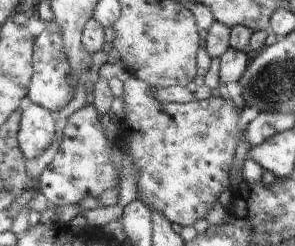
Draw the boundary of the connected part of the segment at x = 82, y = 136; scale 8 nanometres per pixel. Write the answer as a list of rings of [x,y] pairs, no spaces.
[[[85,105],[67,119],[59,151],[39,179],[41,199],[51,201],[55,207],[79,205],[85,197],[99,199],[101,195],[117,187],[117,175],[121,175],[121,171],[117,171],[111,161],[111,139],[105,135],[101,113],[95,105]]]

